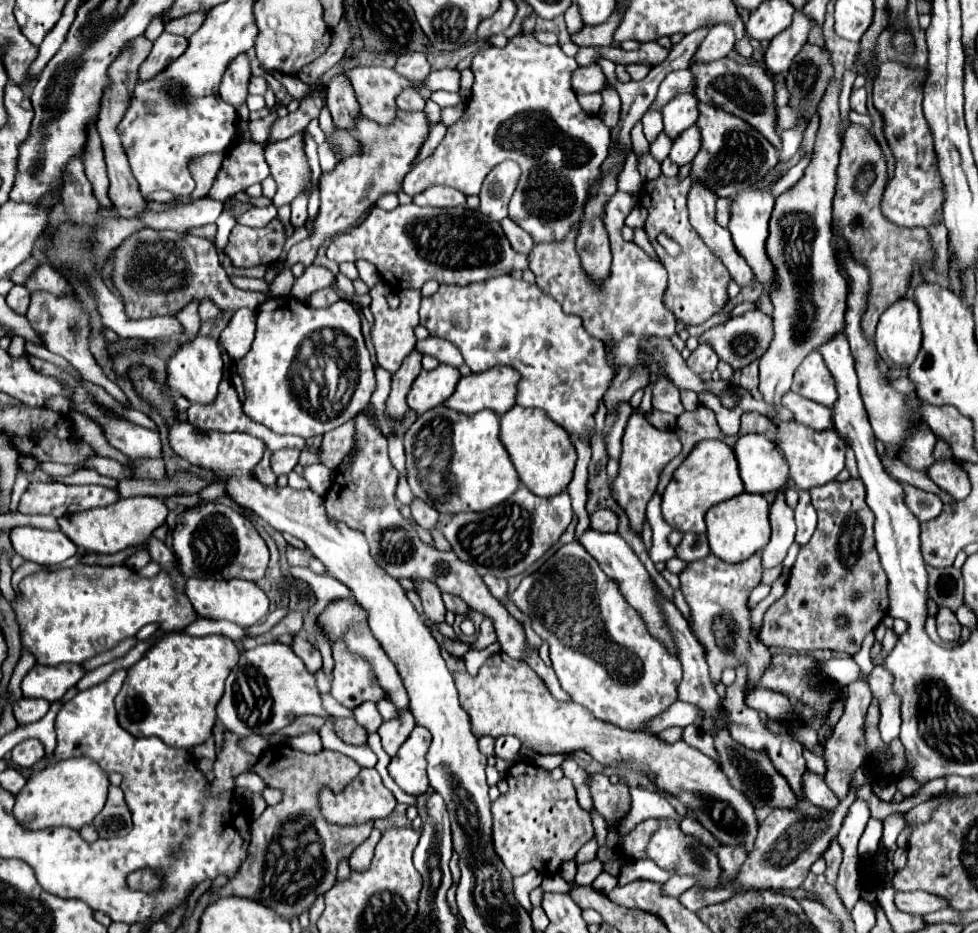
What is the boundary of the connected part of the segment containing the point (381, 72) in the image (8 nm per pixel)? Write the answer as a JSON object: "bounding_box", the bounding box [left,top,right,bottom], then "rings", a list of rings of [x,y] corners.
{"bounding_box":[346,66,412,126],"rings":[[[370,66],[370,68],[352,68],[346,72],[354,94],[358,98],[364,118],[378,122],[380,126],[392,124],[396,117],[396,96],[404,88],[412,88],[412,80],[406,80],[392,68]]]}

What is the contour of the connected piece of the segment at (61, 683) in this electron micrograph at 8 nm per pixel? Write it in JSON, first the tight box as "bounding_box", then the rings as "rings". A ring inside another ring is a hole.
{"bounding_box":[22,664,86,702],"rings":[[[36,664],[22,680],[22,694],[42,694],[40,698],[56,702],[66,694],[66,690],[76,686],[84,674],[86,672],[80,664],[60,664],[60,666]]]}

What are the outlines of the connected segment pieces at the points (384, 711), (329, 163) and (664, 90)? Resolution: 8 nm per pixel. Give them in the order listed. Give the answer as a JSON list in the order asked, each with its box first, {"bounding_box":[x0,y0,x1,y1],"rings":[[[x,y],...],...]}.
[{"bounding_box":[377,700,398,721],"rings":[[[380,700],[380,702],[377,703],[377,708],[385,721],[398,715],[397,708],[389,700]]]},{"bounding_box":[318,142,336,174],"rings":[[[326,142],[318,148],[318,156],[320,156],[320,166],[322,166],[322,170],[326,174],[336,168],[336,158],[334,158],[334,154],[332,154],[332,150],[330,150],[330,146]]]},{"bounding_box":[648,69,694,110],"rings":[[[689,69],[670,73],[660,84],[657,96],[648,110],[662,110],[674,96],[694,93],[694,77]]]}]

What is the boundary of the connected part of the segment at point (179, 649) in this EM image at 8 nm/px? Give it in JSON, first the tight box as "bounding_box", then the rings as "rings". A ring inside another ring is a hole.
{"bounding_box":[116,632,240,748],"rings":[[[168,632],[128,668],[124,688],[116,696],[118,720],[132,736],[156,736],[174,748],[192,748],[212,736],[216,706],[224,682],[238,662],[240,652],[226,636],[194,638],[186,632]]]}

